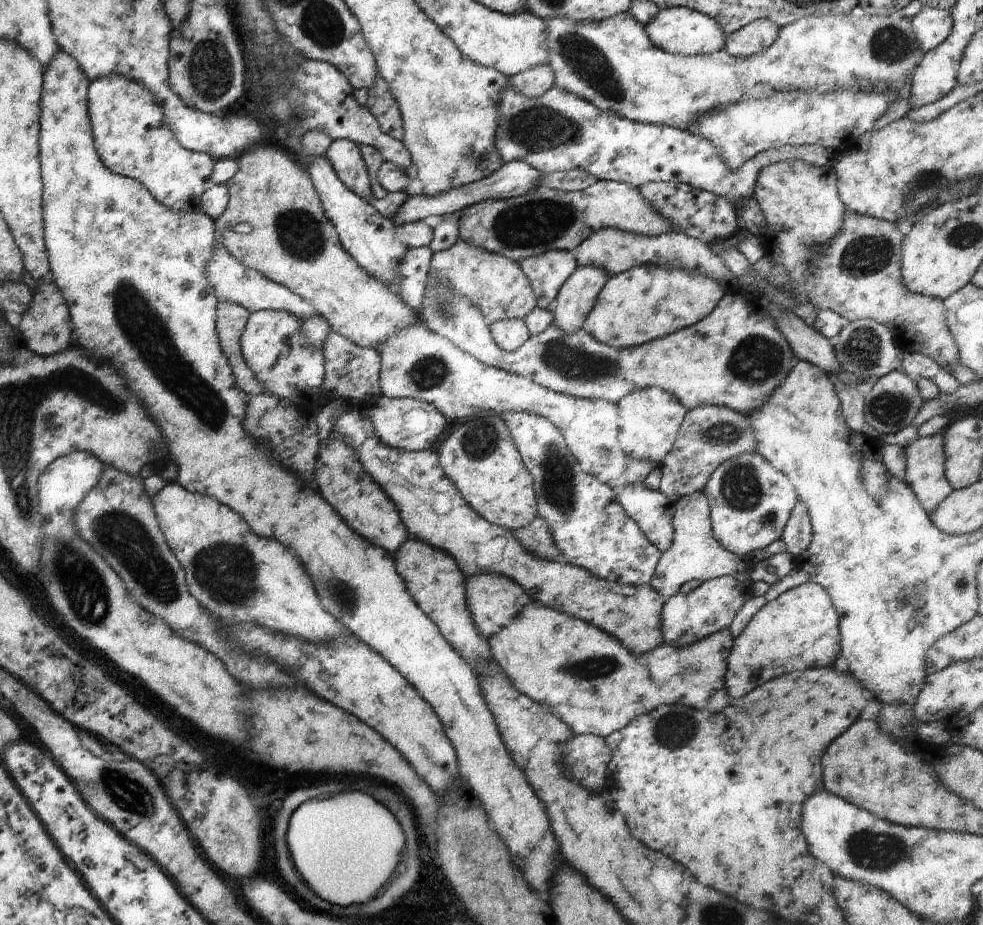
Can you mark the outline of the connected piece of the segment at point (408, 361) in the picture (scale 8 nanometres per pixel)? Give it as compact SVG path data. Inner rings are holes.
M422 322L390 334L376 351L381 359L378 385L383 397L409 397L428 402L444 418L469 416L471 412L481 410L501 415L508 412L539 415L560 430L579 468L612 490L642 483L657 466L649 461L636 461L619 448L616 427L620 424L620 412L613 404L607 404L603 399L580 399L556 393L526 378L487 366L431 332Z

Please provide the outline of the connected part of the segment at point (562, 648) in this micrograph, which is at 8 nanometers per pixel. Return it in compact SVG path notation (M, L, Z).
M535 601L525 605L510 623L499 628L494 635L485 638L491 658L521 694L541 703L543 708L551 709L574 735L591 733L600 737L615 730L620 731L635 716L651 712L659 705L681 705L709 712L719 712L725 708L730 698L725 690L723 677L732 639L728 629L723 629L687 647L661 644L649 652L635 656L606 632Z

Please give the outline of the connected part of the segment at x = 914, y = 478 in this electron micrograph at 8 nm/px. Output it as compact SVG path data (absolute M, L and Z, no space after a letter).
M938 432L930 437L917 437L916 440L904 448L904 455L905 478L908 487L912 490L925 514L930 513L952 490L944 475L942 436Z

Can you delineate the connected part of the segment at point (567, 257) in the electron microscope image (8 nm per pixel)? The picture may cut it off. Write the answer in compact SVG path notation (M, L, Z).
M555 249L517 261L535 295L536 306L549 309L568 276L577 268L569 251Z

